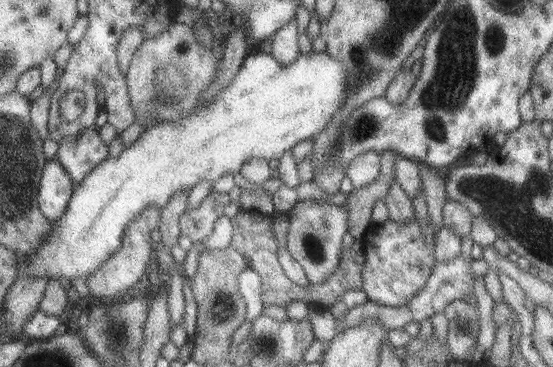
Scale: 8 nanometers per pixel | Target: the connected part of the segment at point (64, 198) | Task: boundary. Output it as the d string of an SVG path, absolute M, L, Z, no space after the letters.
M57 159L48 160L40 185L40 208L50 220L61 219L76 194L77 183Z

